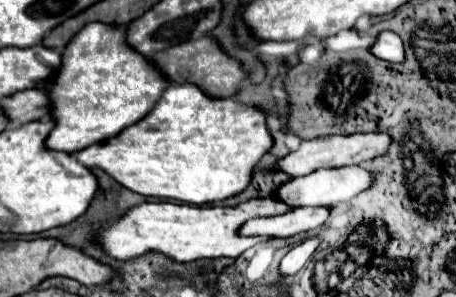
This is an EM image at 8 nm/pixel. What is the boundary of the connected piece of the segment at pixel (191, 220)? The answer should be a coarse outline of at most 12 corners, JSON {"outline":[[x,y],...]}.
{"outline":[[143,203],[101,227],[115,259],[161,251],[181,263],[239,257],[271,237],[245,221],[291,207]]}

